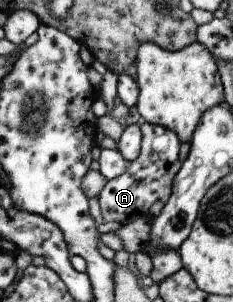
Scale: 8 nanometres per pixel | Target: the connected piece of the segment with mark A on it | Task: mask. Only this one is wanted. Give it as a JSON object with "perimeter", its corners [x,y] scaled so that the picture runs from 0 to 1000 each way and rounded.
{"perimeter":[[[601,401],[592,421],[601,437],[597,517],[554,540],[554,556],[519,583],[455,599],[416,649],[442,735],[502,725],[528,742],[558,738],[605,705],[635,712],[639,689],[665,669],[708,675],[734,636],[734,603],[777,550],[760,530],[773,470],[742,430],[618,401]]]}

